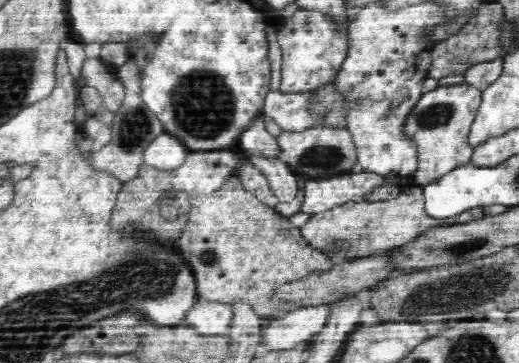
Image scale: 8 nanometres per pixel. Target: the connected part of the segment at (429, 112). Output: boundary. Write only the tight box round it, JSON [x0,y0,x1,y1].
[405,83,483,187]

